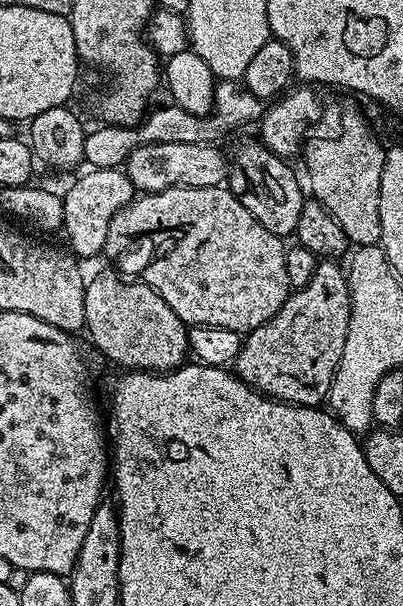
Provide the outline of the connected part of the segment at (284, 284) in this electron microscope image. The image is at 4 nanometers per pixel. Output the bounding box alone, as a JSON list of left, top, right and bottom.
[144,185,292,336]

